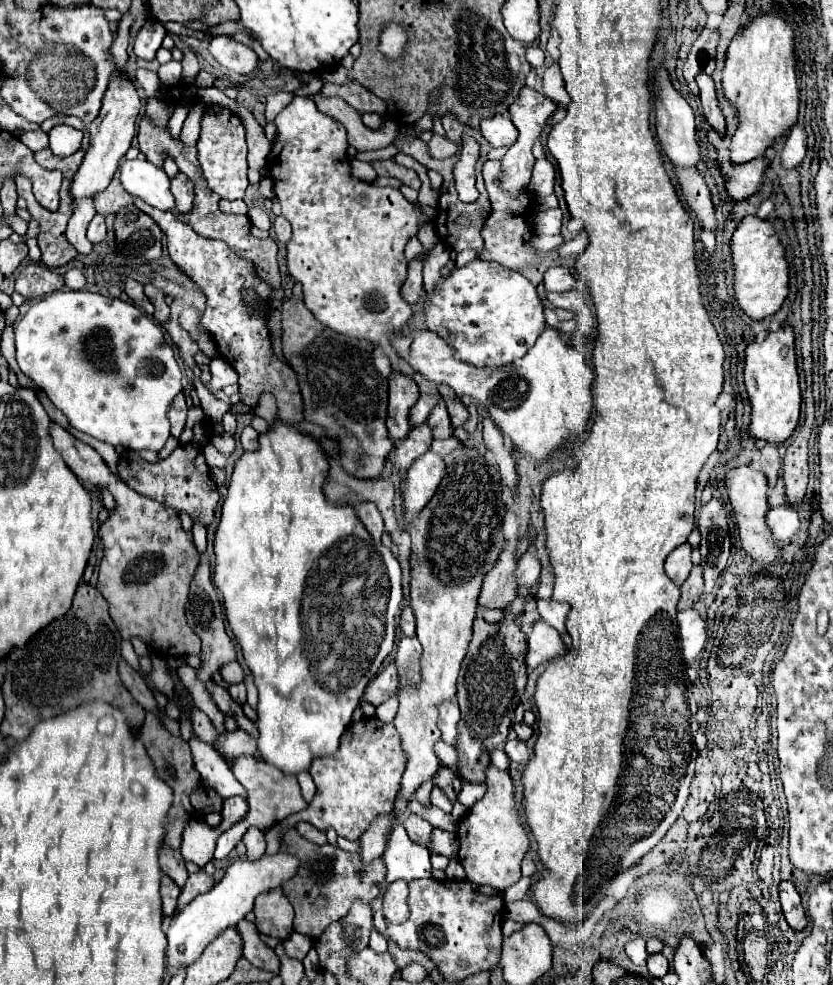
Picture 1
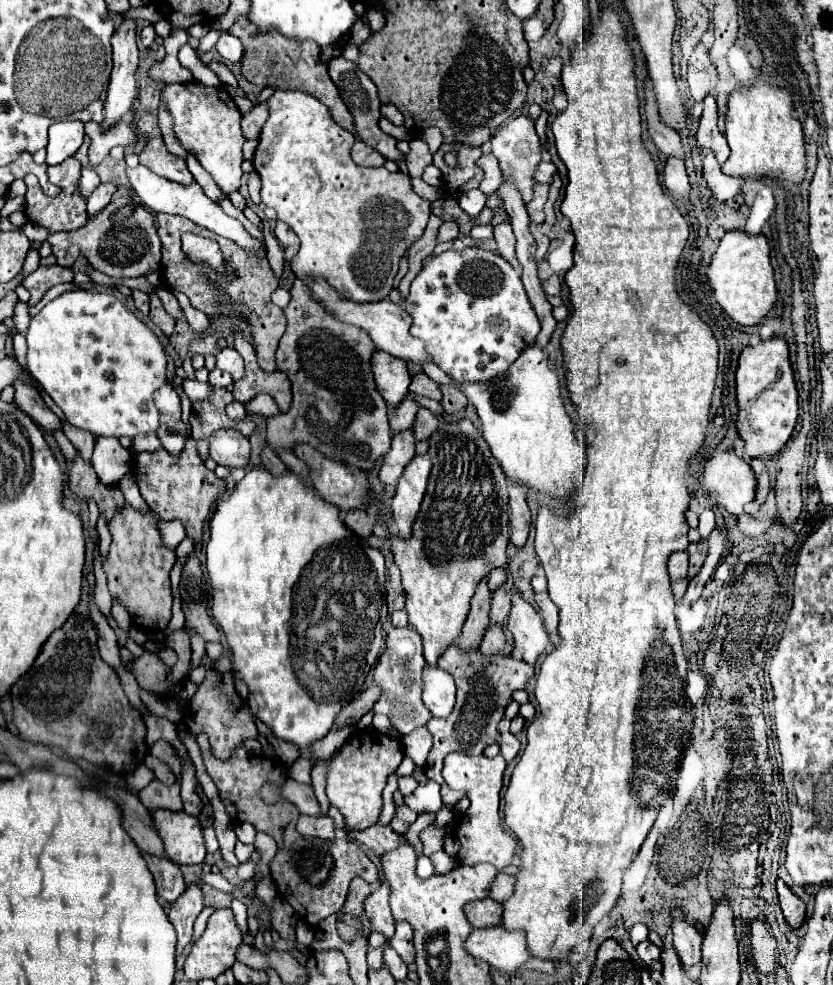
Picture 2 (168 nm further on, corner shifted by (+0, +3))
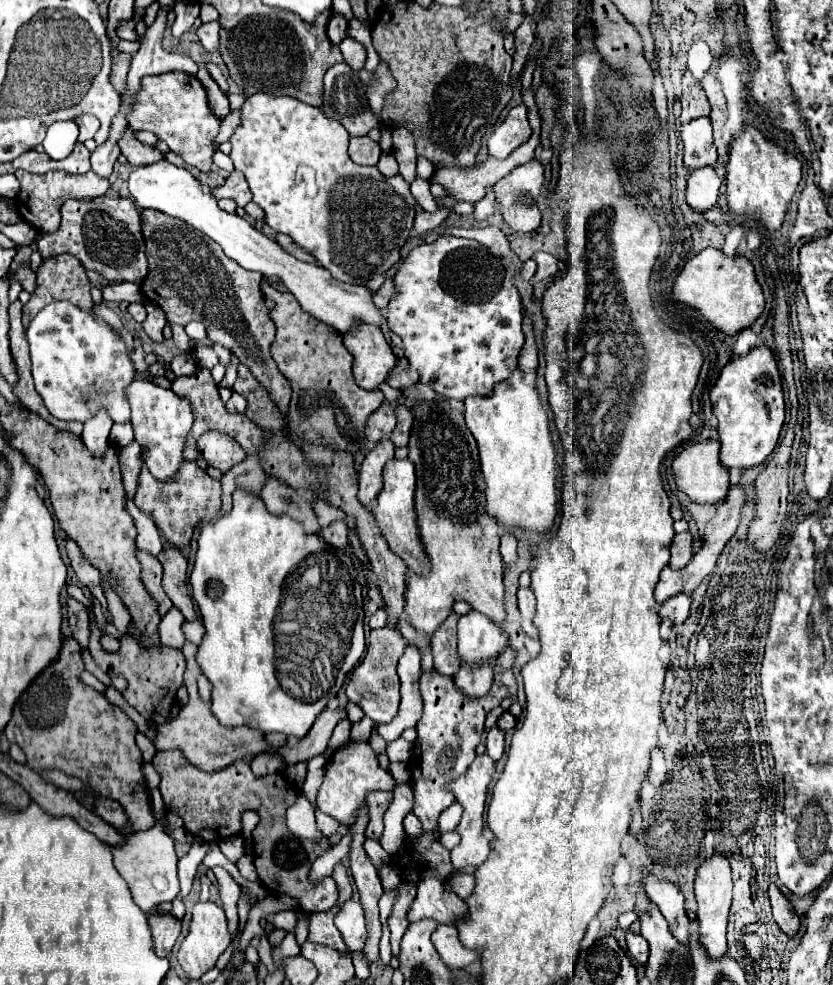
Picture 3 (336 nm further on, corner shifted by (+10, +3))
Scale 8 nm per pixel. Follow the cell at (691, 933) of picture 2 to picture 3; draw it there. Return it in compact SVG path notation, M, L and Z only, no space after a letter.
M653 876L645 878L645 892L649 900L659 908L659 912L669 922L671 934L681 942L689 942L689 918L683 904L683 894L679 888L667 880L657 880Z

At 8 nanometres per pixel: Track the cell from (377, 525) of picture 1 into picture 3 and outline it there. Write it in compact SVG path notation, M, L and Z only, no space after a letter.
M337 520L337 522L333 522L333 524L329 524L327 528L321 530L323 540L329 546L335 546L335 548L345 548L349 544L347 534L349 534L349 528L347 528L347 524L343 520Z

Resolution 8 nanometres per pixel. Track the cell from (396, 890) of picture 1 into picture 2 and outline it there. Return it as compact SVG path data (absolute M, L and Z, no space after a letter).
M383 882L379 886L379 890L373 890L363 904L365 904L365 914L371 922L371 930L381 932L385 938L391 938L395 934L395 920L391 916L391 908L389 908L387 882Z

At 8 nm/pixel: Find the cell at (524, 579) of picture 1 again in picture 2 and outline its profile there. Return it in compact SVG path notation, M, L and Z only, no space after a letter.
M501 586L501 588L493 594L493 600L491 600L491 620L489 620L489 624L499 624L499 626L503 626L505 620L507 620L509 608L511 608L511 596L509 596L509 592Z

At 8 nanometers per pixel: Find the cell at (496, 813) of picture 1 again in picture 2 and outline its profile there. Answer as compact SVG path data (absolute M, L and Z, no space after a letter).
M453 752L445 758L443 766L443 778L449 784L449 788L463 790L469 798L471 806L467 808L463 820L459 822L455 836L461 842L461 850L457 854L457 860L465 866L473 866L479 862L489 862L497 870L511 864L511 858L515 854L515 838L501 826L499 818L499 792L501 792L501 780L503 780L505 760L503 756L487 758L487 756L465 756L459 752Z

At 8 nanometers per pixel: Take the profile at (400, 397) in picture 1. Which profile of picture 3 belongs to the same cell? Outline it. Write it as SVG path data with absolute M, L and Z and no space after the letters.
M357 328L349 336L343 336L345 348L353 354L353 374L357 386L365 390L379 390L393 372L397 358L383 338L379 328Z

